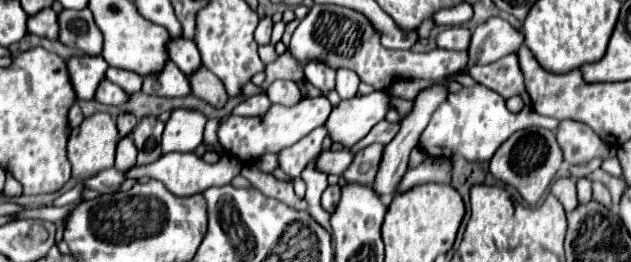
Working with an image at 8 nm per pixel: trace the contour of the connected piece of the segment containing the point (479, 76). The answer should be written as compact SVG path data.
M507 55L487 67L471 67L469 75L481 85L497 91L499 95L513 97L525 91L523 75L517 63L517 55Z

